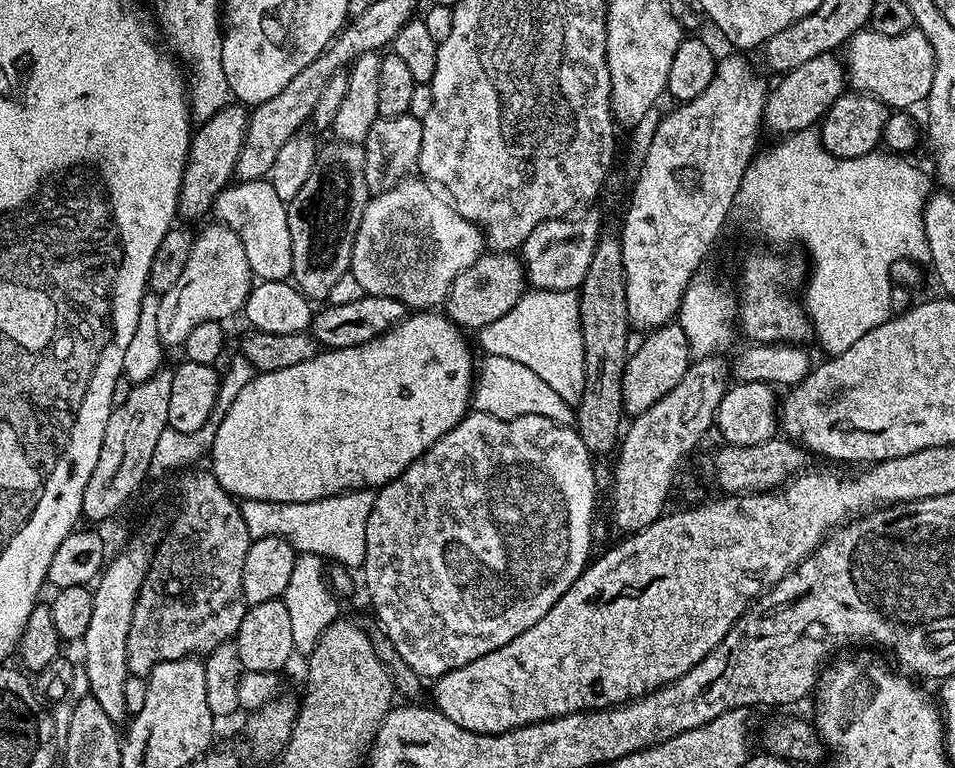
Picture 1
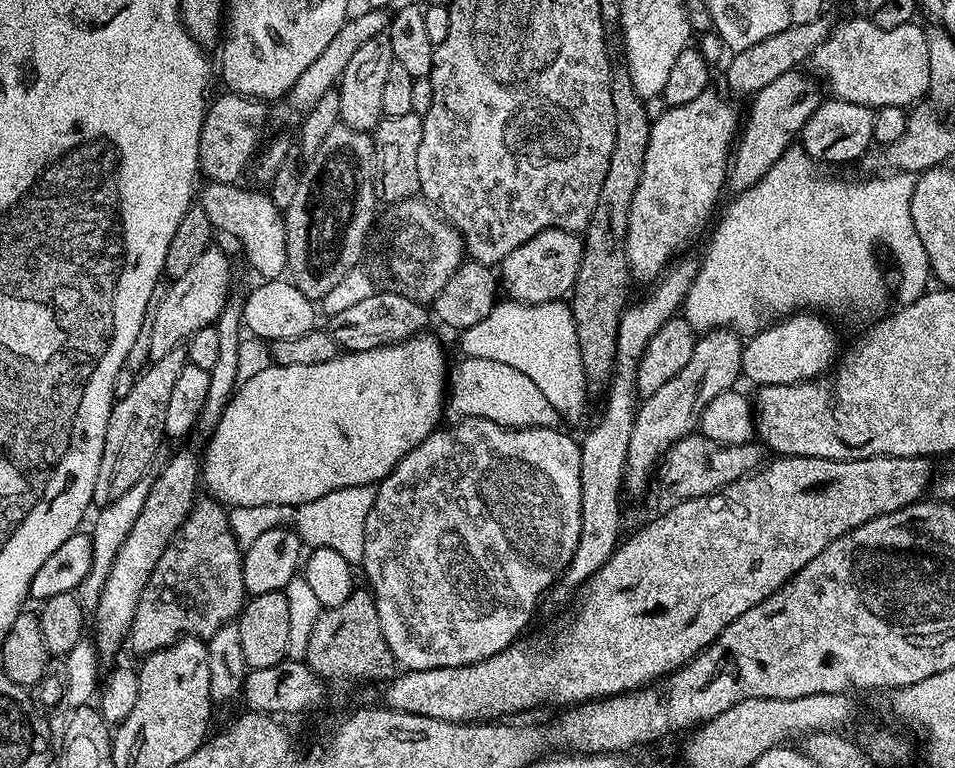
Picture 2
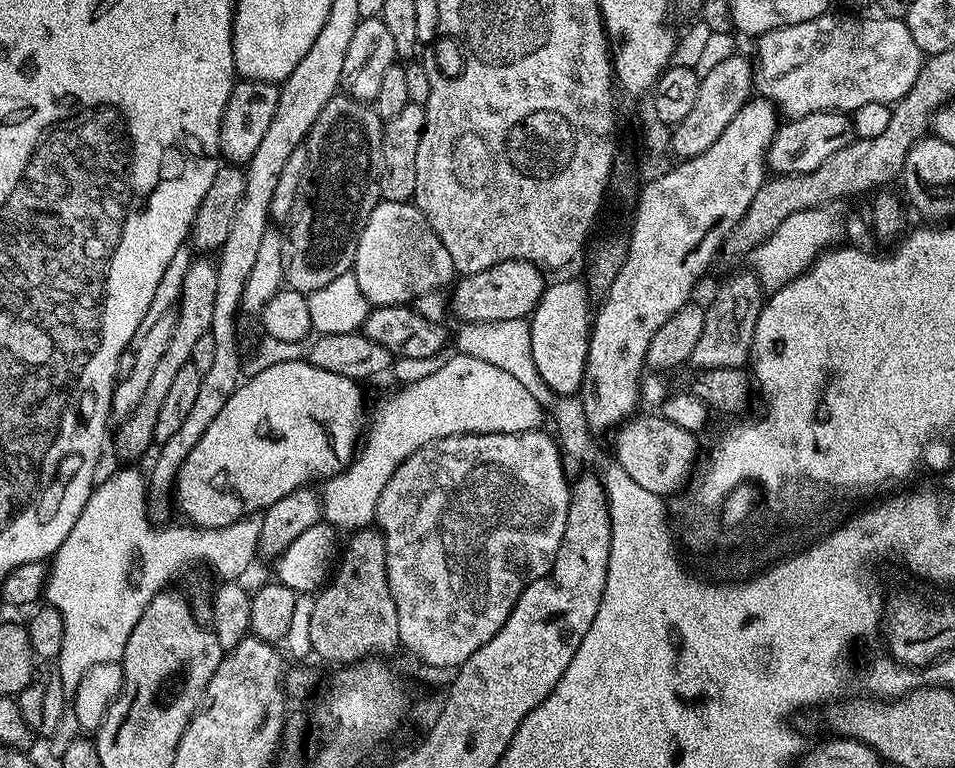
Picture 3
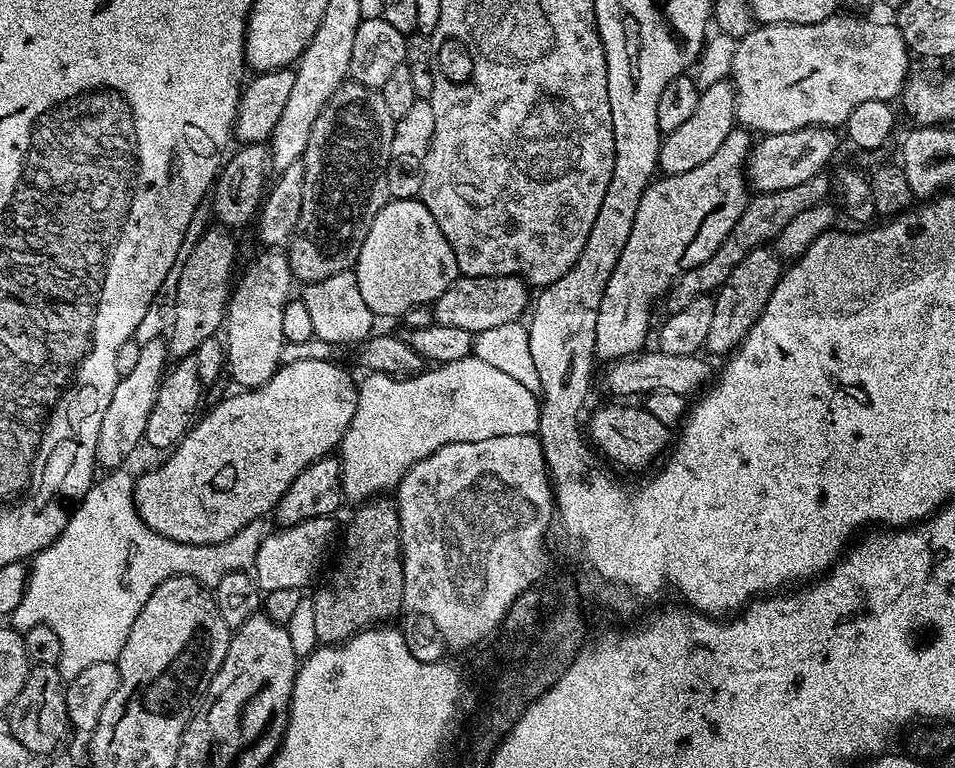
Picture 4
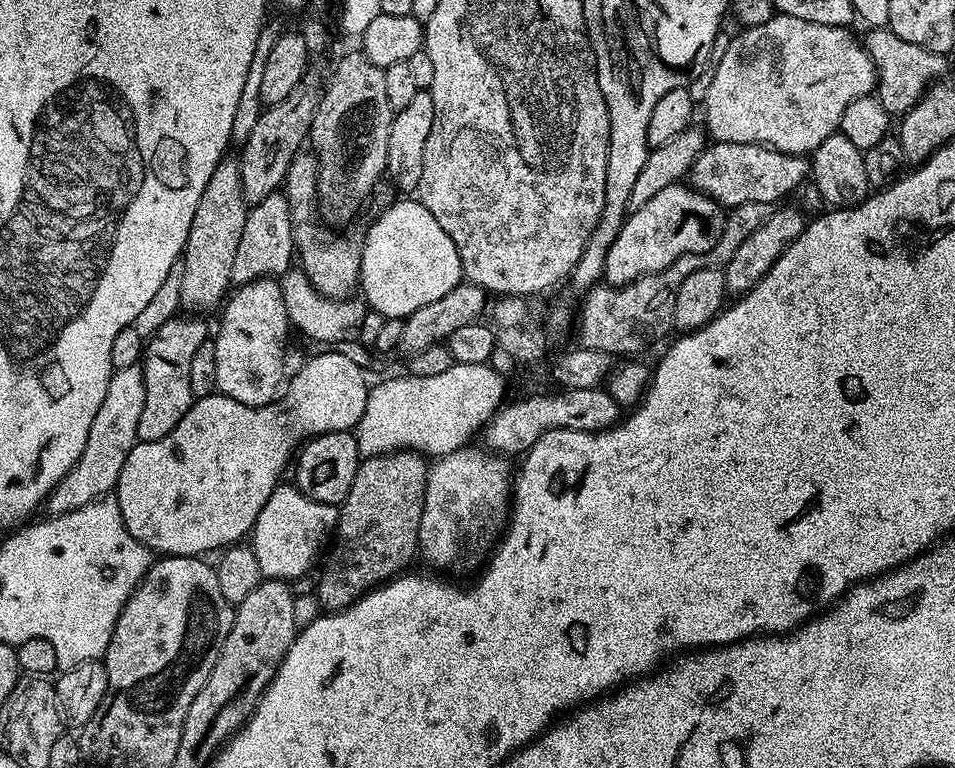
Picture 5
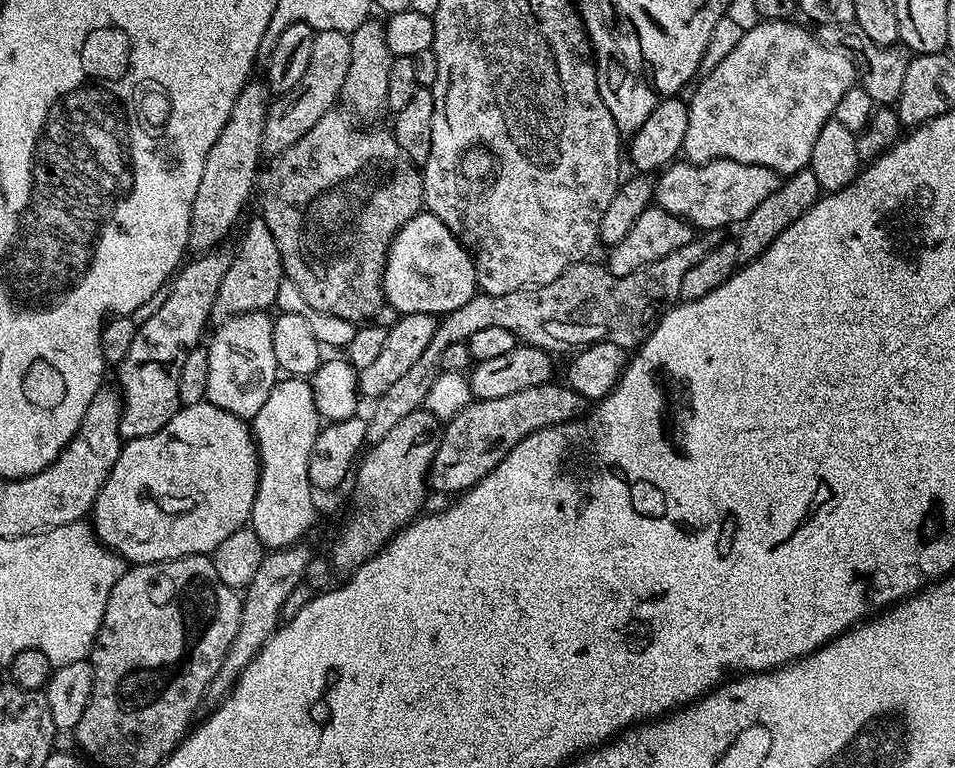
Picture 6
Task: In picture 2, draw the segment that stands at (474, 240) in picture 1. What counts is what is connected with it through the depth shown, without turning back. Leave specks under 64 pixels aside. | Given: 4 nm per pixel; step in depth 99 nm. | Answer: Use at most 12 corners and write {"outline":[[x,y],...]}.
{"outline":[[423,199],[391,209],[391,291],[432,302],[461,239]]}

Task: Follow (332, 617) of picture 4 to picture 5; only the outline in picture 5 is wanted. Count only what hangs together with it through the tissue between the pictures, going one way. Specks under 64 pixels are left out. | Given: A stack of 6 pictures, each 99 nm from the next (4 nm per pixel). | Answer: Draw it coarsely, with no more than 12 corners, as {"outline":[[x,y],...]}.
{"outline":[[361,459],[314,584],[340,612],[420,546],[429,461]]}

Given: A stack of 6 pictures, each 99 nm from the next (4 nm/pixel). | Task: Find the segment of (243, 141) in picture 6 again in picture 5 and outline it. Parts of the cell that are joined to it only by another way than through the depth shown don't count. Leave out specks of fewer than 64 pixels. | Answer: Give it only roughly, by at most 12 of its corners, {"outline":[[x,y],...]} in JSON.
{"outline":[[240,165],[210,174],[182,253],[180,308],[219,309],[249,205]]}

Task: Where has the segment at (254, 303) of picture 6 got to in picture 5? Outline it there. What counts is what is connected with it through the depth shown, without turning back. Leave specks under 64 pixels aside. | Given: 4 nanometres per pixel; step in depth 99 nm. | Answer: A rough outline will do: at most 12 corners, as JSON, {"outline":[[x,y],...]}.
{"outline":[[277,190],[249,207],[233,285],[283,277],[296,243]]}

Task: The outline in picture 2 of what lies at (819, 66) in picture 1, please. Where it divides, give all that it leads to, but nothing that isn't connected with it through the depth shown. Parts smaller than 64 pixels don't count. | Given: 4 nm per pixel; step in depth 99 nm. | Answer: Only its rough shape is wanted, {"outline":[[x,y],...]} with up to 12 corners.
{"outline":[[795,71],[751,97],[726,172],[739,194],[789,147],[817,97]]}

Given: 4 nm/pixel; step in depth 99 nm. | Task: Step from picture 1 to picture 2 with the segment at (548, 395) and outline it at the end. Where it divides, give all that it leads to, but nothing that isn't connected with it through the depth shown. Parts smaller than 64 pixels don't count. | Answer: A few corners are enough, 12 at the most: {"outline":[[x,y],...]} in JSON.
{"outline":[[461,359],[460,418],[556,428],[558,412],[513,366]]}

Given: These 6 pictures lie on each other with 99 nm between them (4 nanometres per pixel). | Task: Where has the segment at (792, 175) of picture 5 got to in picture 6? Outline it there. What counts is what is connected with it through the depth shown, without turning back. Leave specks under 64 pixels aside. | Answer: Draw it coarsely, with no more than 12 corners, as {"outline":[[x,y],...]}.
{"outline":[[733,160],[673,162],[655,207],[728,230],[778,190],[779,172]]}

